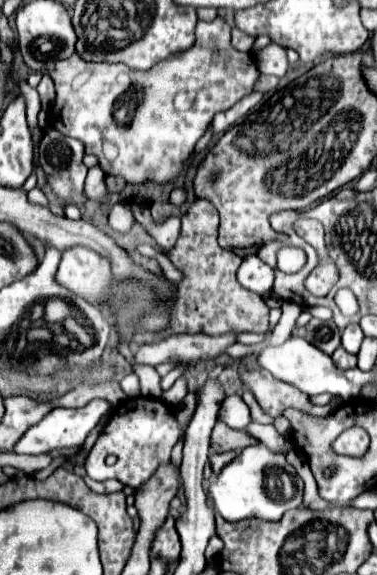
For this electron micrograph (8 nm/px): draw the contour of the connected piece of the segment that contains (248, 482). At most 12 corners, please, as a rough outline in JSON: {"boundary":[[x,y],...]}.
{"boundary":[[245,447],[209,485],[227,521],[303,503],[285,455]]}

